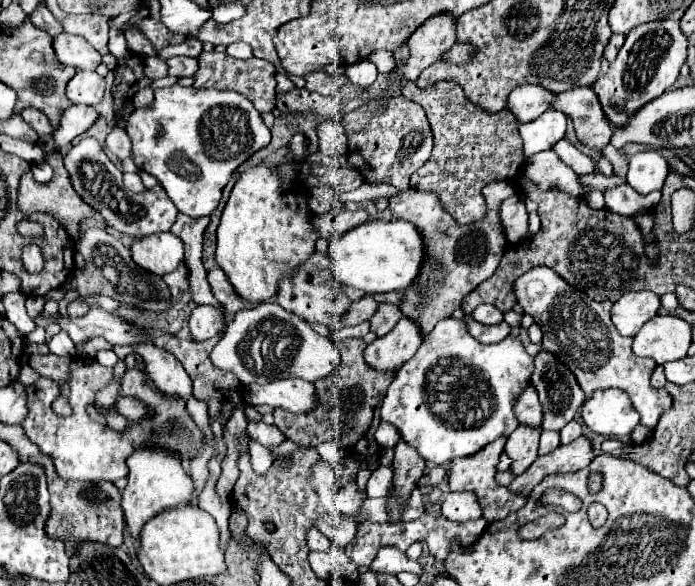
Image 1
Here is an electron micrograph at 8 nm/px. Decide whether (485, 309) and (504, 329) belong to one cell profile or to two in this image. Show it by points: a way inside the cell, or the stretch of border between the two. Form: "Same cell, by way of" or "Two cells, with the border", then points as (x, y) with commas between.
Two cells, with the border (470, 316), (476, 322), (479, 322), (480, 324), (487, 324), (488, 326), (495, 326), (503, 321)

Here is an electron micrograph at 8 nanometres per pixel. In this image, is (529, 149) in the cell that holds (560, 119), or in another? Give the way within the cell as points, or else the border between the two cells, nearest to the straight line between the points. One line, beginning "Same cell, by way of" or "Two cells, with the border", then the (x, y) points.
Same cell, by way of (545, 133)

